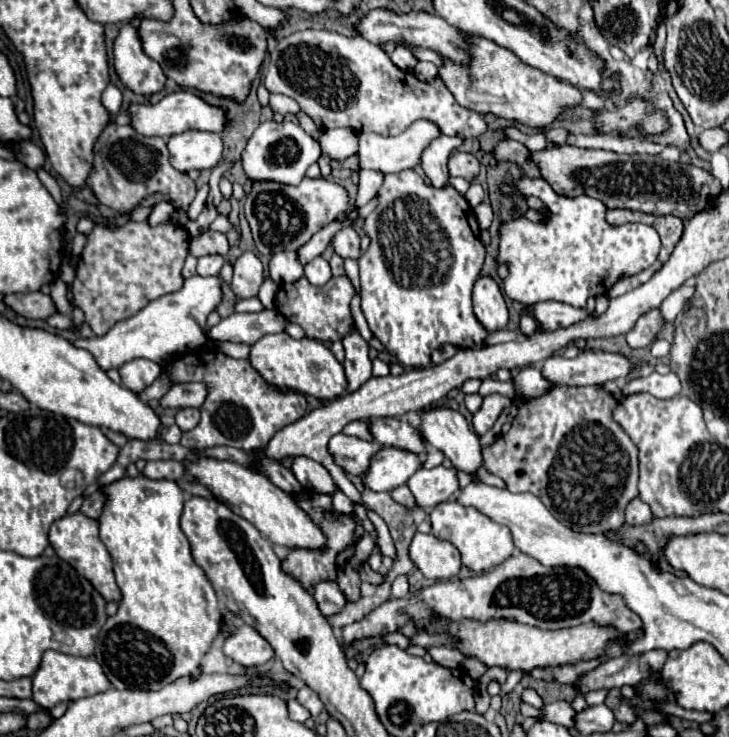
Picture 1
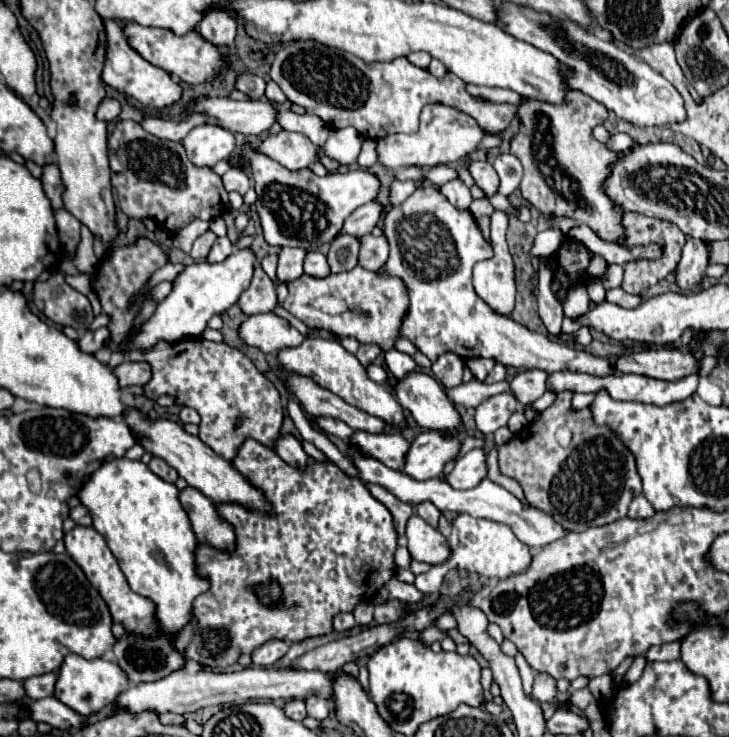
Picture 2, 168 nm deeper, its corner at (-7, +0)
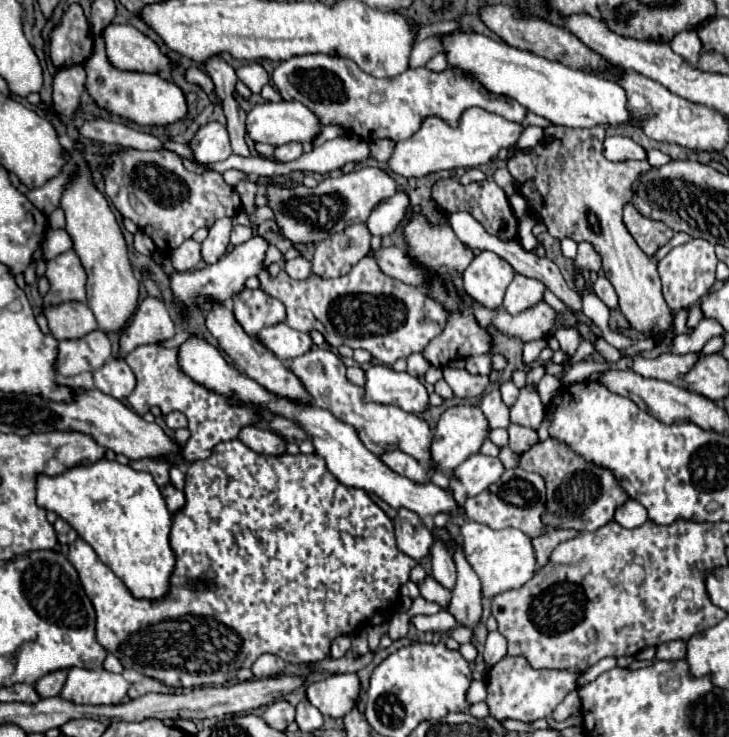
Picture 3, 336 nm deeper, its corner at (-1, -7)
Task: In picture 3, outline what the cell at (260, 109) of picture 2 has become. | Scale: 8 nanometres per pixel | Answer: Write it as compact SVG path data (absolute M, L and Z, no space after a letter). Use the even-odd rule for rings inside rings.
M262 102L256 104L248 116L246 116L246 132L254 142L268 142L272 146L282 146L288 142L302 142L302 144L310 144L310 140L318 134L320 124L318 118L304 106L298 102Z

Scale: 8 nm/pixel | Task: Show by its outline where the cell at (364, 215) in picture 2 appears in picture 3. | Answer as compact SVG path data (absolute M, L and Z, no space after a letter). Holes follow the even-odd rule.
M402 192L382 200L366 220L370 234L376 234L376 236L392 234L400 226L400 222L404 220L408 208L410 208L410 200Z

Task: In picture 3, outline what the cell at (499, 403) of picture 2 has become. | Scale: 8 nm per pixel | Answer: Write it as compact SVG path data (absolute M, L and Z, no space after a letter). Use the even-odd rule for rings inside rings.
M498 390L486 392L486 394L482 396L482 400L480 400L480 410L482 410L482 414L486 416L490 430L494 430L494 428L508 428L508 424L510 424L508 408L504 406Z

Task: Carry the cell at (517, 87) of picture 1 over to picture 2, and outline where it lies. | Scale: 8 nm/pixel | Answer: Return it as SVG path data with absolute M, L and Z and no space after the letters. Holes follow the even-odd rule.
M568 91L568 97L562 105L548 105L534 99L524 99L518 107L520 117L520 131L510 143L512 155L516 155L524 167L524 177L520 183L520 193L528 205L536 207L544 217L570 217L578 223L588 225L602 241L624 245L624 225L620 225L624 211L604 193L604 181L612 173L612 165L620 161L622 153L610 151L604 143L592 137L592 129L608 119L608 109L594 101L592 97L580 91Z

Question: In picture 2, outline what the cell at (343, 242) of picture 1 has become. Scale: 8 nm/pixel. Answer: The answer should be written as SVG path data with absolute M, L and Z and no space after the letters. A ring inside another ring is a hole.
M366 235L360 239L362 247L360 247L360 265L364 269L370 271L380 271L384 269L386 261L388 261L388 239L382 237L374 237L374 235Z

